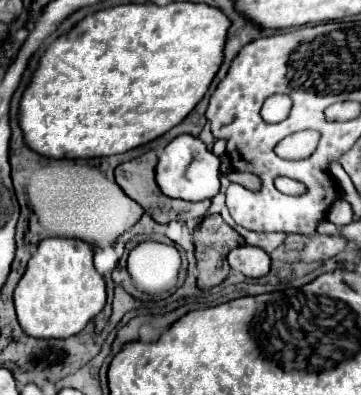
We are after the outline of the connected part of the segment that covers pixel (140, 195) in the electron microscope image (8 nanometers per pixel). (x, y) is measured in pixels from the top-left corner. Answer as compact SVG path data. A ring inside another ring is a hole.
M148 150L146 154L142 154L140 158L136 160L130 160L130 162L124 162L116 168L116 182L120 184L120 188L130 196L134 198L156 222L160 224L166 224L170 220L182 220L182 222L192 222L192 220L200 220L206 216L208 212L208 206L210 206L210 200L204 200L204 202L184 202L184 200L176 200L176 198L168 198L164 194L160 194L158 186L156 186L156 180L154 180L154 168L156 168L156 152L154 150Z

